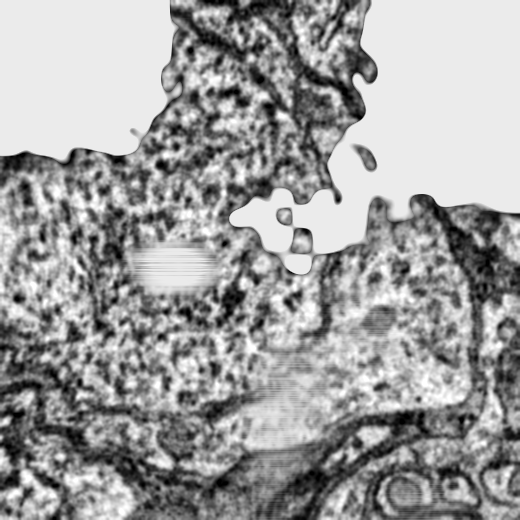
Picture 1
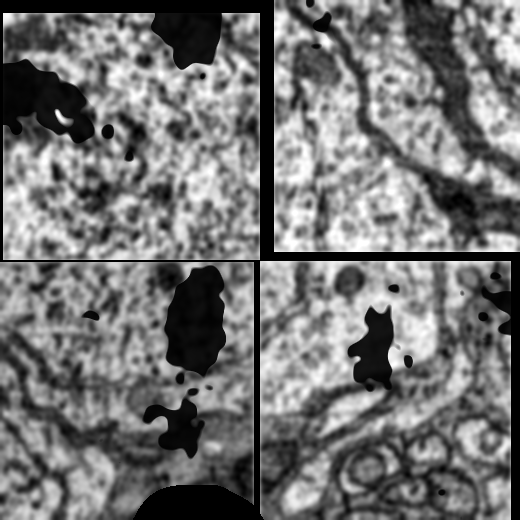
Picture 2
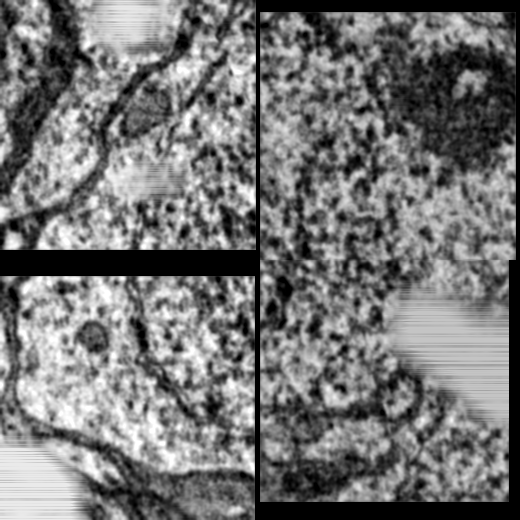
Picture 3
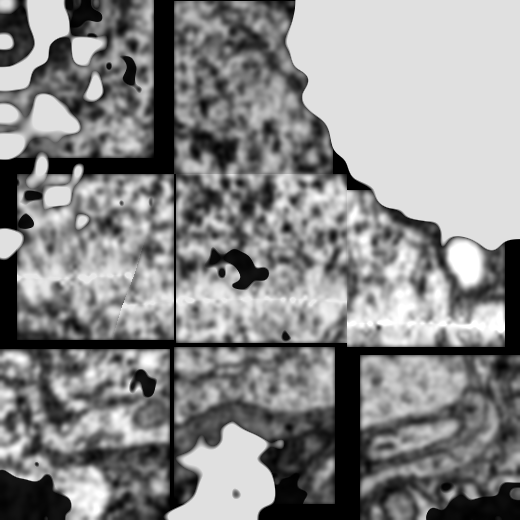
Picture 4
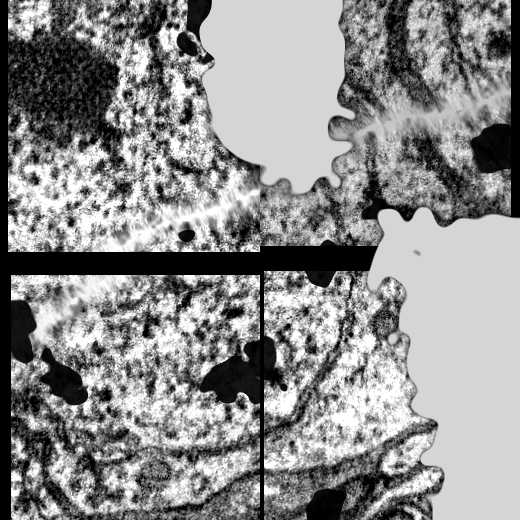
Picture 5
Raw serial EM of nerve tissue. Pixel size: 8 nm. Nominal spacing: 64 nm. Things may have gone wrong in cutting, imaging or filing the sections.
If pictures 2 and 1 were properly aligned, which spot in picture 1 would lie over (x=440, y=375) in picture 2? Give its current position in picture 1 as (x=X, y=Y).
(x=469, y=417)

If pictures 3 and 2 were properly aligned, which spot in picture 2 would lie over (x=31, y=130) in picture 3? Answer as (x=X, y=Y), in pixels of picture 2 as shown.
(x=435, y=92)

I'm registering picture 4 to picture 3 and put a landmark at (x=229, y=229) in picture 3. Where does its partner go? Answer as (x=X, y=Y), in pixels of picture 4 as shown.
(x=262, y=210)

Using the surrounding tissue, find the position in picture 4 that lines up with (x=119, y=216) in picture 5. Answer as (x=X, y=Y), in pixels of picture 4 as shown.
(x=87, y=141)

